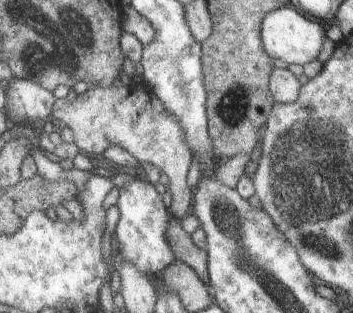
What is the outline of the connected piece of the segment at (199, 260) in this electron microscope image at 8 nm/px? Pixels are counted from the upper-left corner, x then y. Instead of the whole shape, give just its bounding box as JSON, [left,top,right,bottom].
[167,215,209,283]

